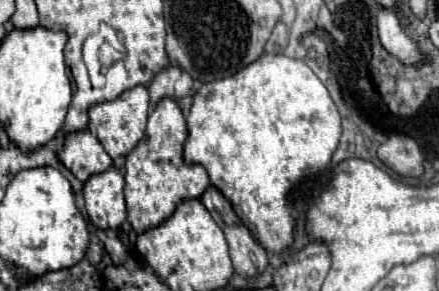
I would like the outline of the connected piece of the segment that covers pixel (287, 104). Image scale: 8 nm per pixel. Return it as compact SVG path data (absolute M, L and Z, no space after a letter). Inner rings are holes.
M263 54L237 74L203 84L193 96L187 116L189 138L183 158L187 164L201 164L211 184L233 204L243 224L255 234L257 242L271 252L285 252L293 242L293 194L295 186L309 176L321 174L331 162L341 136L339 112L315 72L303 62L283 54Z

